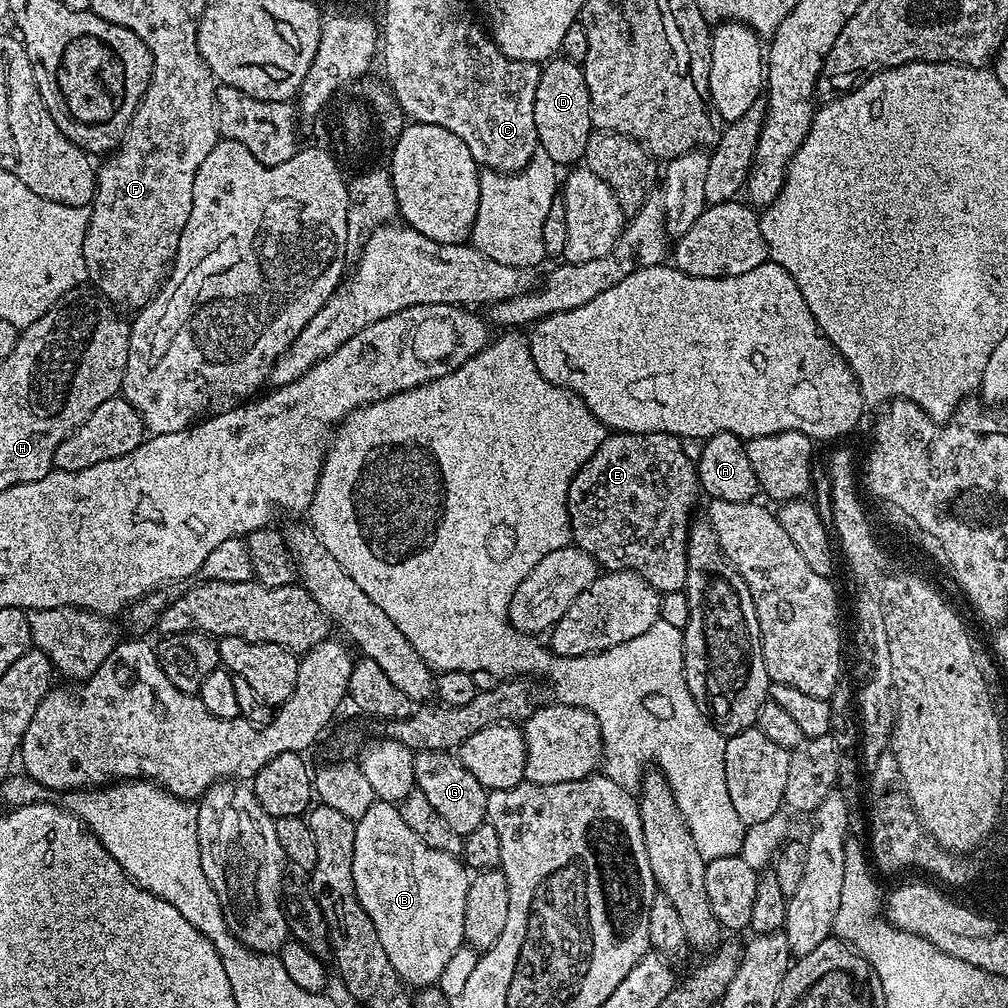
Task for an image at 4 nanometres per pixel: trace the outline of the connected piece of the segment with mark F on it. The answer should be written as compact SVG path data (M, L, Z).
M152 64L152 80L144 92L144 97L140 99L140 105L136 107L136 112L132 116L132 123L128 125L114 151L105 159L109 160L104 165L102 163L99 165L96 174L96 193L88 213L88 229L86 230L86 238L82 242L82 254L86 262L91 287L117 309L132 308L131 310L139 310L156 295L166 273L169 271L172 259L176 257L178 242L182 238L182 230L186 226L186 218L190 218L190 210L194 202L194 174L198 174L198 166L202 166L206 154L210 154L210 150L216 145L218 133L216 131L215 111L211 111L208 104L196 104L196 100L192 100L192 96L200 96L200 88L188 88L188 84L184 84L184 80L180 80L180 76L164 76L164 68L160 68L160 64Z

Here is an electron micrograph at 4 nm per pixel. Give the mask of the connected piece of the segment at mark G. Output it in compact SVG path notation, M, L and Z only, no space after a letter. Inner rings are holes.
M420 750L415 753L415 787L426 796L427 801L443 817L443 821L458 835L465 837L478 830L486 822L488 815L488 792L460 765L459 759L448 752L430 752Z

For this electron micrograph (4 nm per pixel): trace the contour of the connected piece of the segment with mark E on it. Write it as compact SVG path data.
M612 432L611 434L605 435L604 440L598 446L598 450L593 454L591 460L587 460L586 463L580 467L578 474L574 474L574 478L570 482L570 490L568 491L568 523L570 525L570 540L573 545L577 548L581 548L586 554L595 556L596 563L601 569L610 572L636 572L642 578L646 578L646 582L650 582L650 586L654 586L661 594L665 592L682 592L685 591L684 583L688 577L688 565L690 563L690 557L688 557L688 528L690 532L690 525L693 523L694 515L692 511L696 508L696 499L701 499L702 489L700 486L700 479L696 473L696 466L693 460L688 456L687 447L682 443L681 437L671 436L668 432Z

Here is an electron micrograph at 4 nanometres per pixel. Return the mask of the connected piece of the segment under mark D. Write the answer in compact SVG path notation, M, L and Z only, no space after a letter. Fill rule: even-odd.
M553 58L541 67L538 94L534 94L534 126L538 148L545 151L557 166L572 166L583 161L586 142L594 129L590 94L586 90L586 78L581 65L572 60Z

